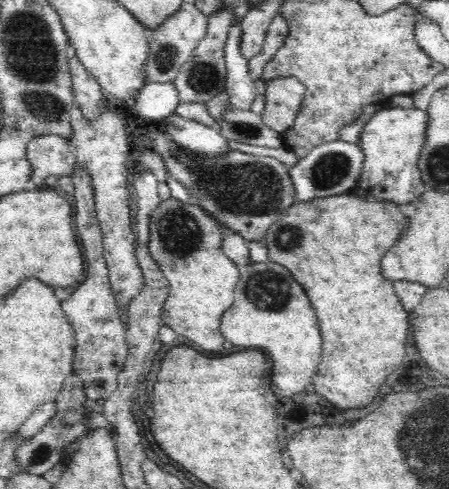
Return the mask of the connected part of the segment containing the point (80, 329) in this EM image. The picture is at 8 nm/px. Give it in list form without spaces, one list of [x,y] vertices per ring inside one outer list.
[[[75,163],[71,177],[74,183],[74,224],[85,257],[84,261],[87,261],[87,268],[83,281],[74,287],[66,300],[62,301],[62,308],[75,332],[76,344],[72,369],[83,380],[86,399],[105,400],[116,390],[119,372],[126,362],[127,331],[123,329],[123,321],[111,292],[108,265],[103,253],[103,234],[97,217],[91,176],[84,165]]]

